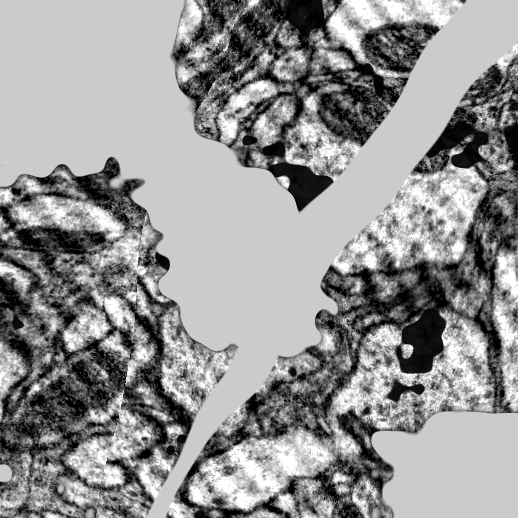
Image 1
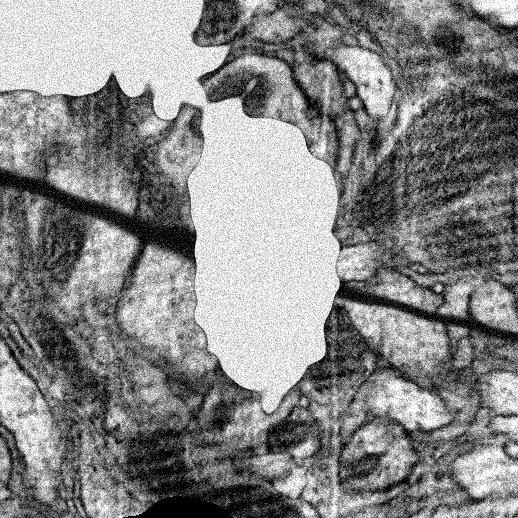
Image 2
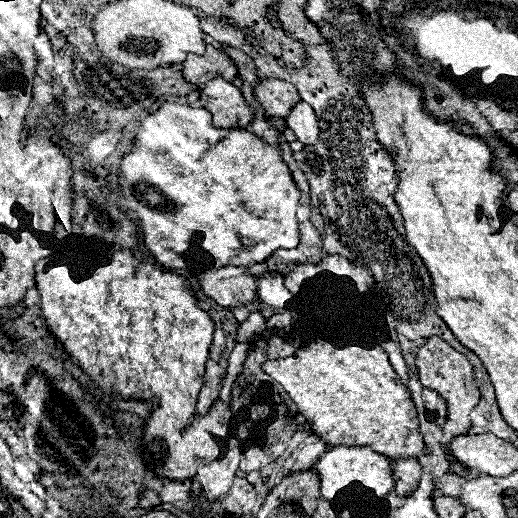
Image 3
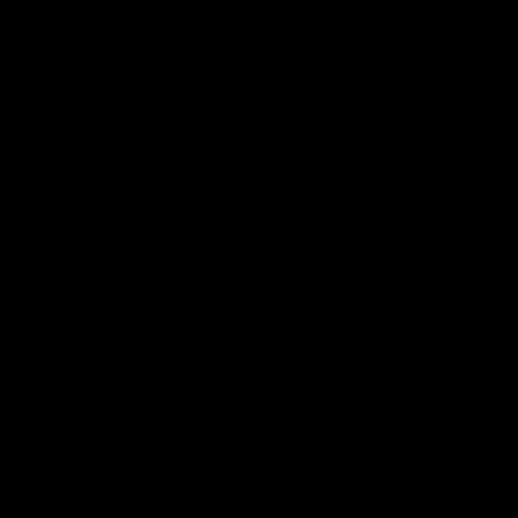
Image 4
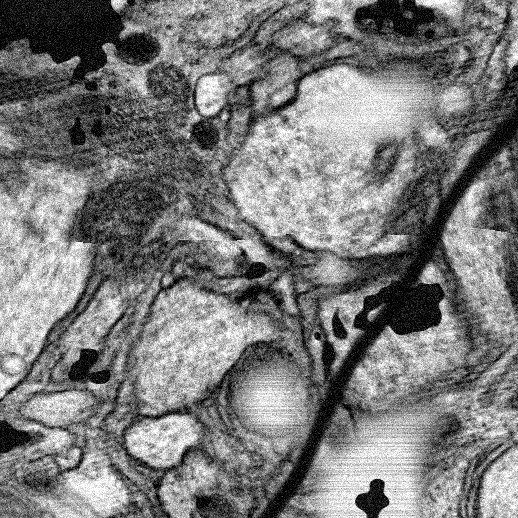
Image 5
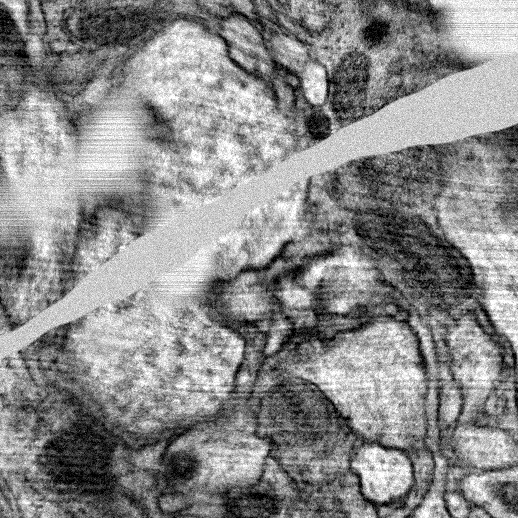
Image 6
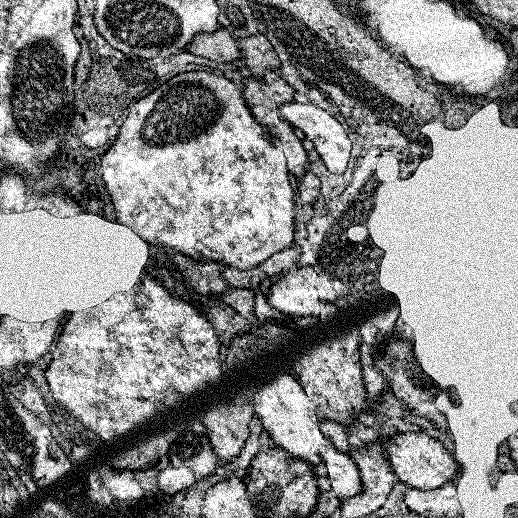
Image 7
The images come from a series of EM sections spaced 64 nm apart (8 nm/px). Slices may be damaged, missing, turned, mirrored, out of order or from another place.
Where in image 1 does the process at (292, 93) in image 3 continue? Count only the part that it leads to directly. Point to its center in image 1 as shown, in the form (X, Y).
(293, 64)

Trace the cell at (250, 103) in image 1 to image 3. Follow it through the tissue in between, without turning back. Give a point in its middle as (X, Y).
(301, 122)

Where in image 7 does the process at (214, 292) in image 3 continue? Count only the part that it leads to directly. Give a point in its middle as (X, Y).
(205, 279)

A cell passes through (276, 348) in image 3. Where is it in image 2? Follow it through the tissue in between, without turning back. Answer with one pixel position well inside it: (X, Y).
(334, 360)

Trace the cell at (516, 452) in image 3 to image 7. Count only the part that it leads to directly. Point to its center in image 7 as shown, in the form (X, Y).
(417, 459)

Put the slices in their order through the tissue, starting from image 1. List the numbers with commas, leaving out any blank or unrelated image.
1, 7, 2, 5, 6, 3

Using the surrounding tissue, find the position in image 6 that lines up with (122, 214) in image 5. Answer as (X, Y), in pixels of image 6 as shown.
(426, 264)

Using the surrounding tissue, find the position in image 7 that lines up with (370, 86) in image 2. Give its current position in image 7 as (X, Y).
(327, 143)

